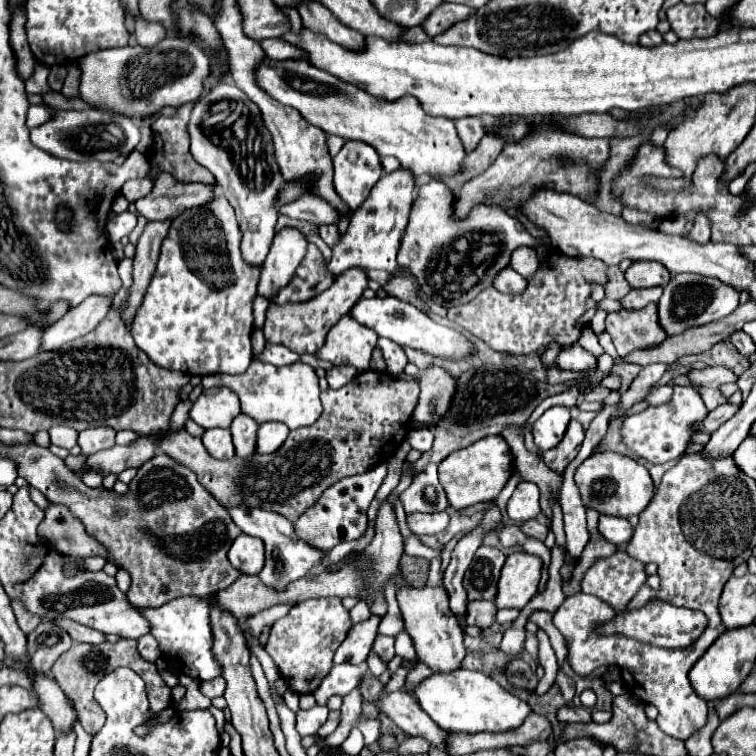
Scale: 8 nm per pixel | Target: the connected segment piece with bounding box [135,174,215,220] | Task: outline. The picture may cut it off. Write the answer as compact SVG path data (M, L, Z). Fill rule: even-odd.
M159 174L151 194L139 198L135 208L147 220L173 220L183 210L209 202L209 198L215 198L215 186L181 184L169 174Z

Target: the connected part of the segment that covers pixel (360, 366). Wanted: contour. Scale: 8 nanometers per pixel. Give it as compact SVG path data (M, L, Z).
M351 316L341 318L327 334L323 348L317 352L319 358L329 360L331 364L349 364L357 370L369 370L369 358L377 344L377 334Z

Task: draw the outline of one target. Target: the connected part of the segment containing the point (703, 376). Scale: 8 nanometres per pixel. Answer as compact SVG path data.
M709 366L705 370L693 370L689 374L691 382L695 386L707 386L707 388L719 388L721 384L729 384L729 382L737 382L737 374L733 374L733 370L729 370L727 366Z

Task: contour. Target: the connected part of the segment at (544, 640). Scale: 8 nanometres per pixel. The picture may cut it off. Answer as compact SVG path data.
M543 630L537 632L537 638L539 638L539 664L545 668L545 674L543 674L543 678L539 680L539 684L537 684L537 688L535 688L533 692L535 692L537 696L541 696L541 694L545 694L545 692L553 686L553 682L555 682L555 676L557 676L557 658L555 658L555 652L553 652L553 648L551 648L549 636L547 636Z

